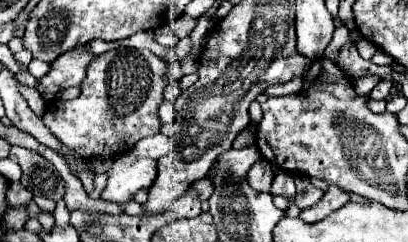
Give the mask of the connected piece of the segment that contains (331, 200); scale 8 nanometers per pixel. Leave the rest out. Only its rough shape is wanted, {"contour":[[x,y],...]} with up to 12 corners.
{"contour":[[329,186],[323,198],[301,212],[301,220],[319,222],[349,202],[349,194]]}

